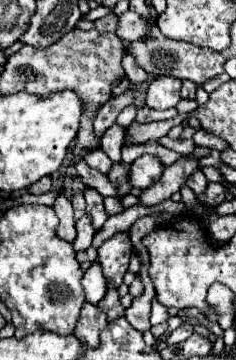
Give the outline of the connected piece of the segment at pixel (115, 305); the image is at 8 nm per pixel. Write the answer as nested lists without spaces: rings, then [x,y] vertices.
[[[109,285],[107,295],[103,297],[103,301],[101,301],[97,307],[99,307],[101,311],[107,313],[109,321],[115,321],[115,319],[119,319],[119,317],[125,315],[125,307],[121,305],[121,301],[119,301],[119,293],[117,293],[117,289],[115,289],[113,285]]]

